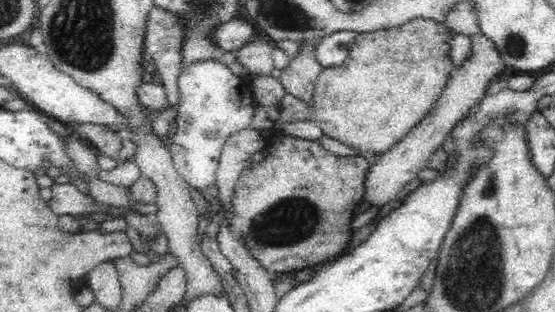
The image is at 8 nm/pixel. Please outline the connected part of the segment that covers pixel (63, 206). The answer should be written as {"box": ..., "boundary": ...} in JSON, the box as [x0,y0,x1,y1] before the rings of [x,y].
{"box":[46,183,122,217],"boundary":[[[73,183],[52,185],[51,190],[51,198],[46,204],[58,216],[70,215],[74,217],[76,215],[90,214],[90,212],[104,212],[104,214],[119,217],[122,214],[120,209],[98,207],[96,203],[92,203],[92,199],[88,195],[80,192]]]}

